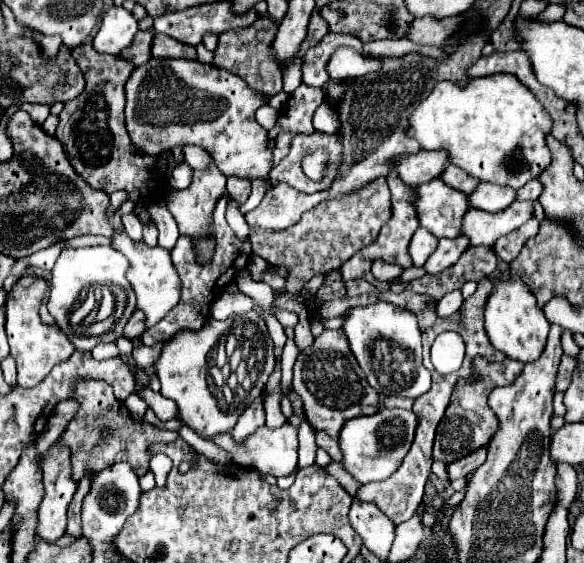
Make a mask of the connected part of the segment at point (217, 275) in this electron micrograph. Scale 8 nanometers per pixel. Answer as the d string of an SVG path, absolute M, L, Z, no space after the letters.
M222 194L222 198L216 202L216 208L212 212L212 232L214 232L214 252L212 252L212 258L208 262L198 262L198 254L196 254L196 248L194 248L194 240L190 236L180 236L176 246L170 250L172 254L172 264L178 272L178 278L180 278L180 302L152 328L148 328L144 334L142 334L142 342L146 346L156 346L160 342L166 342L168 338L172 338L172 334L176 334L176 330L182 330L182 328L200 328L204 326L206 322L206 316L208 316L208 308L212 304L212 300L224 292L224 288L232 282L232 278L246 268L250 256L252 256L252 246L250 246L250 240L240 240L232 228L228 226L226 222L226 204L228 204L228 198L226 194Z

